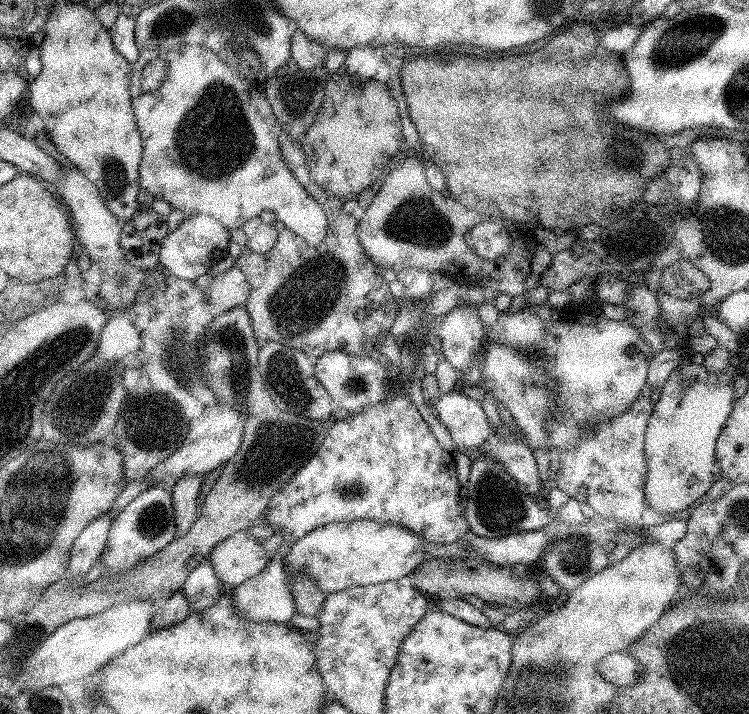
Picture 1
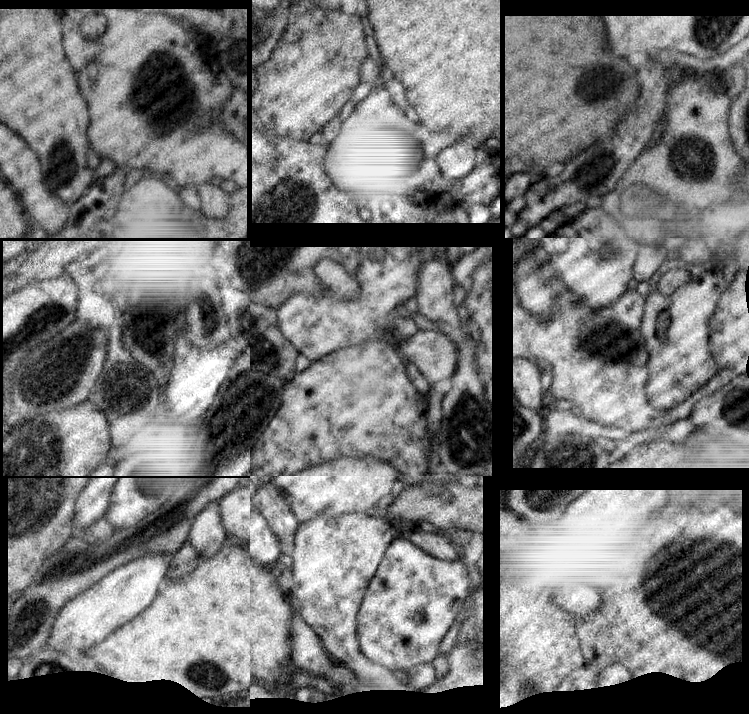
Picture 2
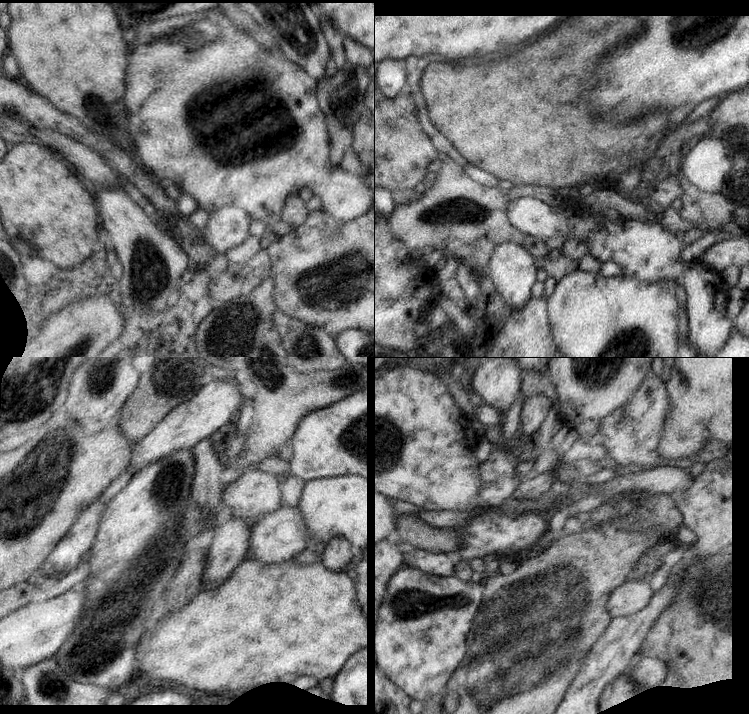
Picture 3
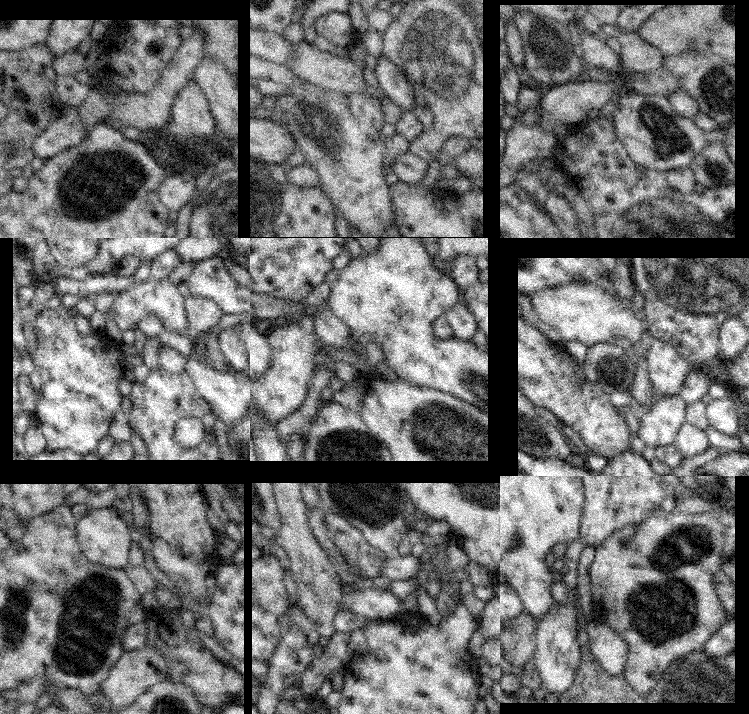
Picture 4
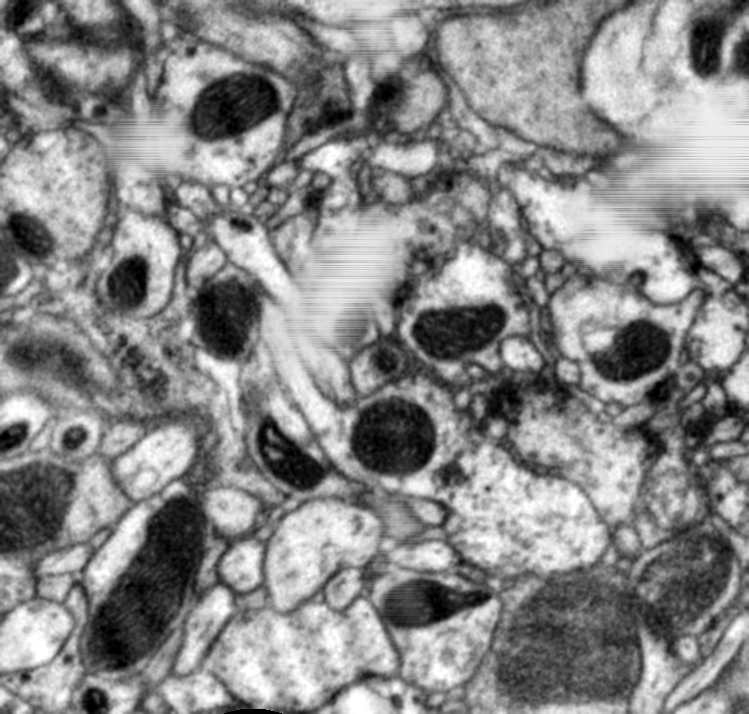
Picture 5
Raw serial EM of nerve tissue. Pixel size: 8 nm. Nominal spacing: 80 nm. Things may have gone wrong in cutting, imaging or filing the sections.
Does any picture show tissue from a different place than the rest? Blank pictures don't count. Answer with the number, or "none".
4

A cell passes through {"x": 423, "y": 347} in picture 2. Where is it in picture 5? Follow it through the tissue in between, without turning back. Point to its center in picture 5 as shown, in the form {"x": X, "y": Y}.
{"x": 519, "y": 353}

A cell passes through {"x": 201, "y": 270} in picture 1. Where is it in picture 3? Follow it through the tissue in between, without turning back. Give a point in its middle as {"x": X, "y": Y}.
{"x": 231, "y": 226}

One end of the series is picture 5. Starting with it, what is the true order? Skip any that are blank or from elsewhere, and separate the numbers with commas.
5, 3, 1, 2

